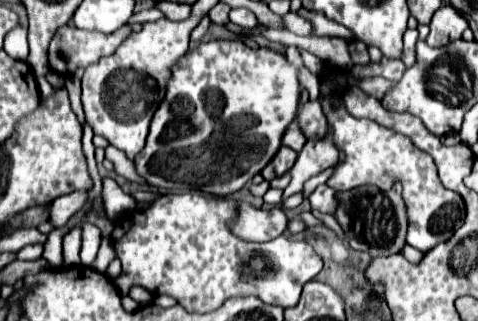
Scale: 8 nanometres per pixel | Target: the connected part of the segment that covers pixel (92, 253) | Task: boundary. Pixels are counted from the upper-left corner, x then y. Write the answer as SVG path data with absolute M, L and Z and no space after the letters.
M84 225L82 229L82 251L80 251L80 259L82 259L82 265L90 265L98 253L98 247L100 247L100 231L98 227L94 225Z

